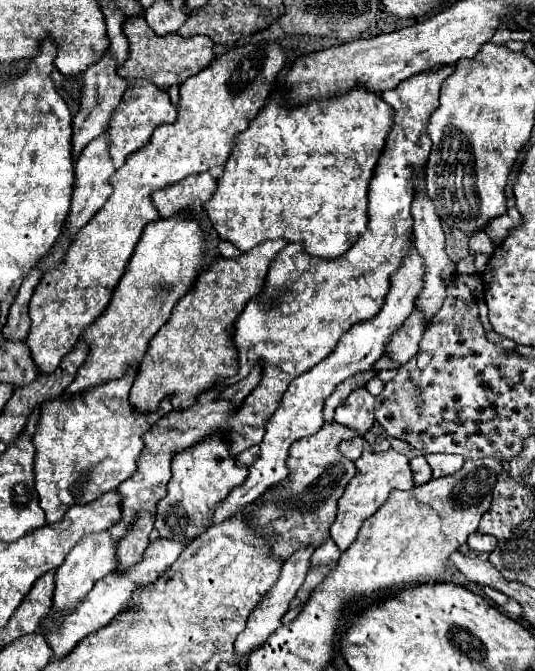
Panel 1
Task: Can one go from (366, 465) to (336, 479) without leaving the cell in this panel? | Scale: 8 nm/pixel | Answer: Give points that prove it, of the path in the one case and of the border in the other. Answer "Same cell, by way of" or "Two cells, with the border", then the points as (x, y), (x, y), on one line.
Two cells, with the border (330, 537), (330, 527), (336, 518), (339, 498), (343, 495), (349, 480), (356, 474), (354, 461)

